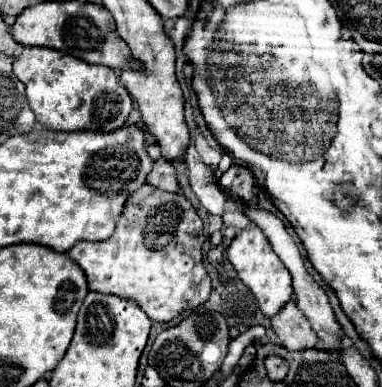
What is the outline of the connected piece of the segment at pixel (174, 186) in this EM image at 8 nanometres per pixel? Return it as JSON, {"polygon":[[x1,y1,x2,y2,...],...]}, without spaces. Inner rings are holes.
{"polygon":[[159,157,155,161,153,171,147,177,147,183,155,185,157,189,163,189,163,191,179,191,179,181,177,181,175,165,167,163,167,159]]}

